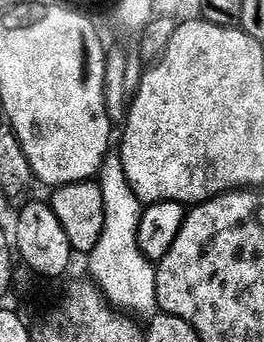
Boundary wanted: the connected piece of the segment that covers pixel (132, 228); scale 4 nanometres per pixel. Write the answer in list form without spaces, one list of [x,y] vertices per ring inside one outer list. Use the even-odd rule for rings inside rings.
[[[108,158],[98,169],[97,183],[101,198],[105,198],[105,230],[101,234],[101,242],[97,242],[97,246],[89,253],[91,276],[100,288],[96,289],[112,309],[120,313],[128,312],[131,316],[150,318],[156,315],[159,303],[156,265],[148,260],[138,244],[138,228],[141,226],[145,205],[131,189],[125,166],[118,158]]]

